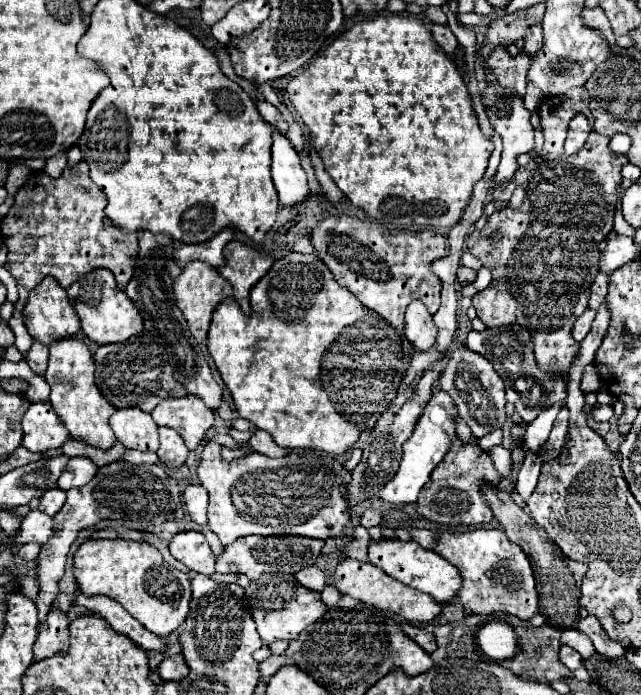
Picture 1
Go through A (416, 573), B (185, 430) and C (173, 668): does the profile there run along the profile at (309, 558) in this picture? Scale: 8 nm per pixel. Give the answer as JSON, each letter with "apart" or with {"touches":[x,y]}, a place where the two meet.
{"A":"apart","B":"apart","C":"apart"}

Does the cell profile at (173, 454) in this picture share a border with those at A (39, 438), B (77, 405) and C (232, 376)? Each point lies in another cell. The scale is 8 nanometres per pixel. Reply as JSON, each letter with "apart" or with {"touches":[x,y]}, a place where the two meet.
{"A":"apart","B":"apart","C":"apart"}

